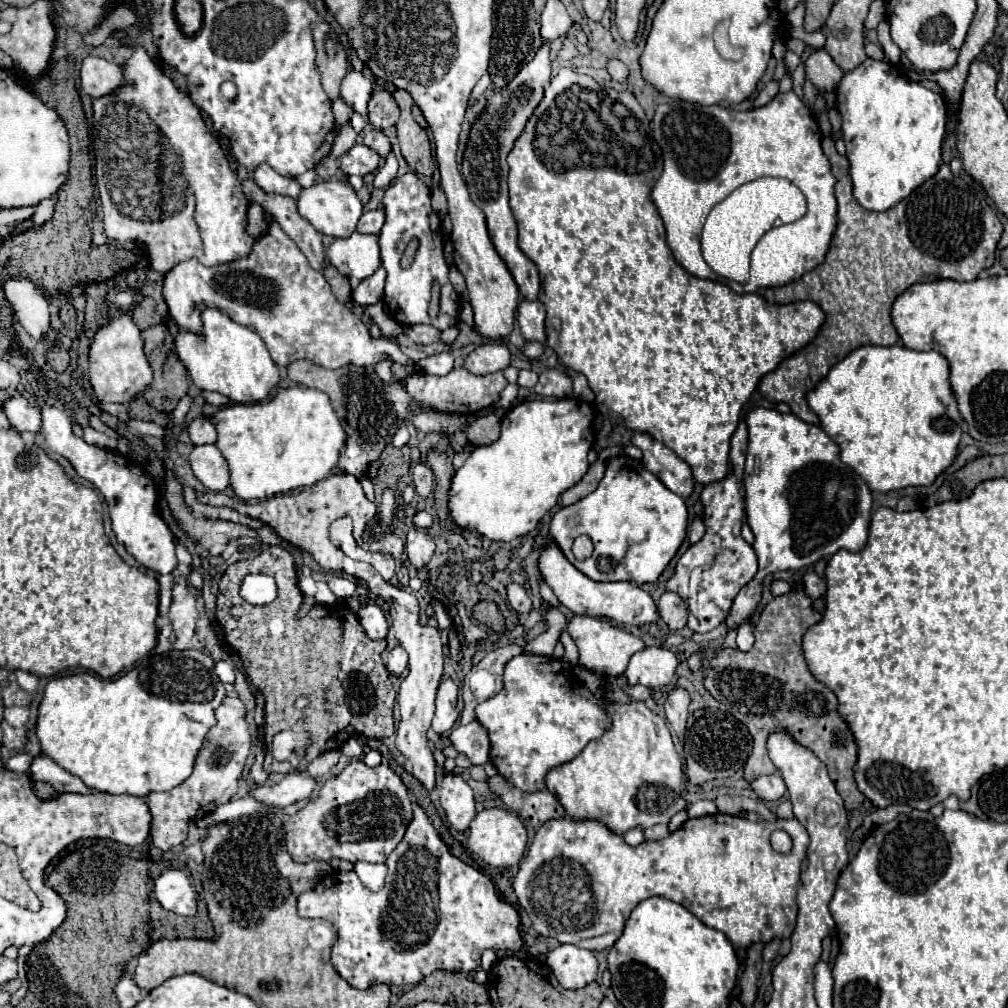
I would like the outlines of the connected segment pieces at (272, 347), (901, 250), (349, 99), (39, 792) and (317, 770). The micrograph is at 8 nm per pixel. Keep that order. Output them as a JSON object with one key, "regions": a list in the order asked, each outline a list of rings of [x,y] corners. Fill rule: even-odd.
{"regions":[[[[268,216],[268,230],[264,232],[264,236],[256,238],[252,252],[246,258],[232,260],[226,264],[216,264],[216,266],[204,266],[196,258],[182,260],[164,274],[162,294],[168,304],[170,316],[184,330],[196,332],[196,328],[200,328],[202,308],[218,308],[224,314],[228,314],[234,322],[240,322],[244,326],[254,326],[254,332],[266,342],[276,366],[288,366],[294,360],[302,360],[302,358],[316,362],[324,368],[342,368],[346,364],[368,368],[368,366],[376,366],[380,360],[392,360],[392,362],[398,362],[404,366],[412,364],[410,358],[400,350],[400,346],[396,342],[392,342],[390,338],[374,340],[370,336],[368,328],[362,324],[362,320],[346,304],[340,304],[332,296],[332,290],[330,290],[326,278],[322,276],[322,272],[316,272],[308,264],[306,256],[300,252],[296,242],[280,228],[280,224],[272,216]],[[272,286],[276,286],[274,296],[268,302],[262,302],[264,292],[272,292]]],[[[820,116],[824,134],[822,148],[836,178],[838,226],[822,264],[806,272],[800,280],[778,288],[766,288],[764,298],[776,304],[796,300],[814,300],[826,314],[816,338],[802,350],[784,358],[774,372],[760,378],[758,392],[770,402],[786,402],[804,422],[818,424],[818,416],[806,406],[806,392],[816,386],[828,370],[858,346],[892,346],[898,332],[890,320],[890,308],[896,296],[916,282],[934,282],[942,278],[974,280],[980,270],[994,264],[996,244],[1002,236],[1002,224],[986,192],[970,176],[954,176],[942,162],[940,170],[916,188],[896,208],[870,212],[852,196],[848,160],[840,156],[830,140],[832,128],[828,116]],[[958,226],[958,242],[956,242]]],[[[350,70],[342,80],[342,100],[358,114],[366,116],[366,106],[372,96],[372,80],[364,72]]],[[[34,782],[32,788],[40,800],[50,800],[57,796],[54,788],[50,784],[44,784],[44,782]]],[[[328,750],[328,752],[320,754],[316,760],[310,762],[306,766],[306,772],[310,776],[314,776],[314,778],[320,778],[320,776],[324,776],[338,762],[338,758],[340,758],[340,752],[338,750]]]]}

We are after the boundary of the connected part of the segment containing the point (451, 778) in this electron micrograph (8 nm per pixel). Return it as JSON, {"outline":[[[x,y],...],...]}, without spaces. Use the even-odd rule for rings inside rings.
{"outline":[[[446,772],[440,784],[440,804],[450,820],[450,824],[466,832],[472,816],[476,816],[474,794],[472,788],[464,782],[464,778],[456,772]]]}

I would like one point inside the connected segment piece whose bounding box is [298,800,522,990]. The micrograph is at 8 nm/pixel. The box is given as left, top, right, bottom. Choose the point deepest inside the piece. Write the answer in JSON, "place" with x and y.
{"place":[434,913]}

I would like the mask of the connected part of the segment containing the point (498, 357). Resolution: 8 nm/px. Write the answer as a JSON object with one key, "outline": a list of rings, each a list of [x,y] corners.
{"outline":[[[504,344],[478,346],[464,360],[464,368],[470,374],[492,374],[506,366],[510,366],[510,352]]]}

